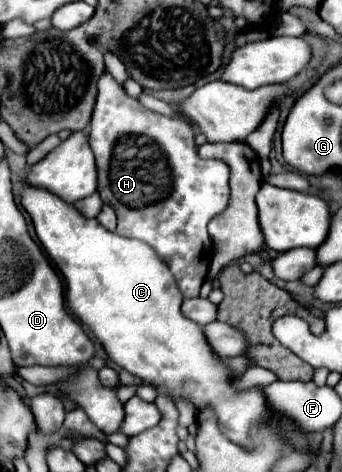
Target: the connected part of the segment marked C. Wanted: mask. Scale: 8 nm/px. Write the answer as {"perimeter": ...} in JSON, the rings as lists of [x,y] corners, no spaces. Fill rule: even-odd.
{"perimeter":[[[22,182],[20,196],[24,210],[30,214],[34,222],[40,244],[44,246],[46,254],[54,260],[54,264],[58,266],[66,280],[68,306],[84,324],[92,328],[94,336],[106,348],[110,360],[114,360],[120,368],[128,370],[130,374],[142,378],[146,384],[158,386],[166,396],[180,396],[184,400],[190,400],[198,410],[202,410],[204,406],[214,408],[218,412],[216,416],[222,434],[232,442],[246,446],[250,442],[248,438],[250,426],[266,422],[266,418],[272,418],[270,412],[266,410],[268,408],[266,398],[258,390],[258,386],[248,388],[244,392],[230,386],[234,380],[232,372],[226,366],[222,366],[220,360],[214,356],[200,326],[182,316],[180,312],[182,294],[170,270],[158,258],[158,254],[140,240],[130,240],[114,232],[108,232],[106,228],[102,228],[102,224],[98,224],[98,220],[84,218],[72,204],[66,204],[62,198],[54,196],[52,192],[46,192],[44,188]]]}

